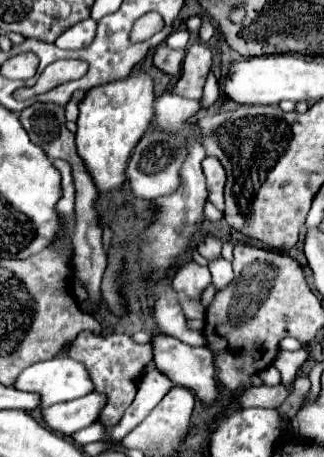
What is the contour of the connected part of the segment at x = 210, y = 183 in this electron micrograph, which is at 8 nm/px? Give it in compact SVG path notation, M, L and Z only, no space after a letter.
M205 157L203 159L203 173L207 179L207 191L209 191L209 201L223 211L223 187L225 187L225 171L219 159L215 157Z

